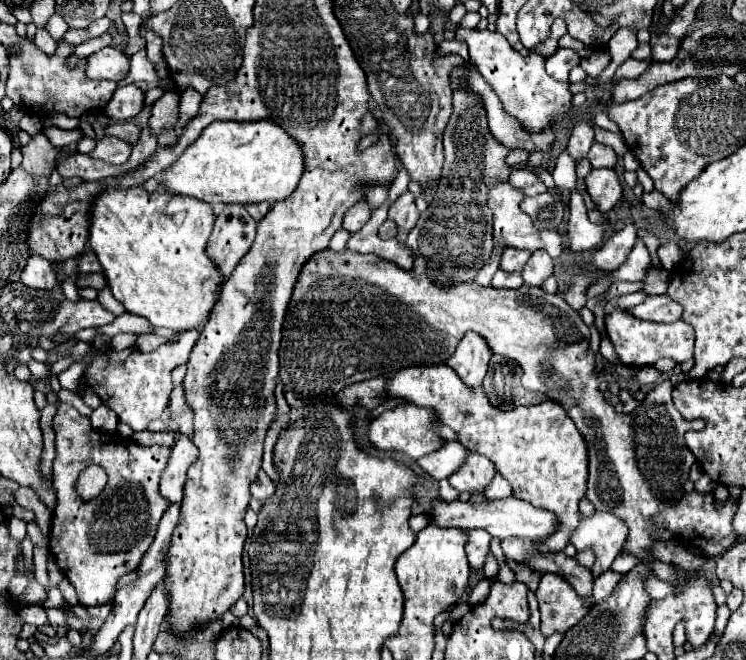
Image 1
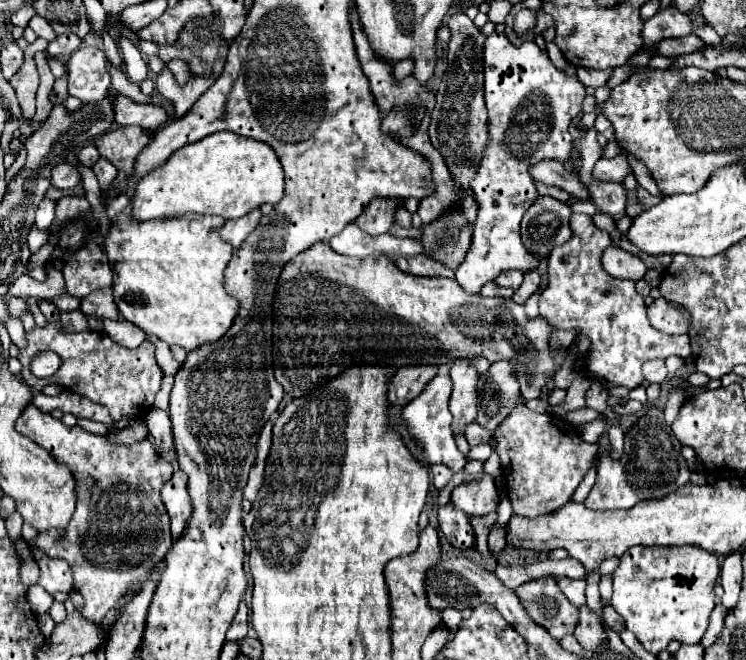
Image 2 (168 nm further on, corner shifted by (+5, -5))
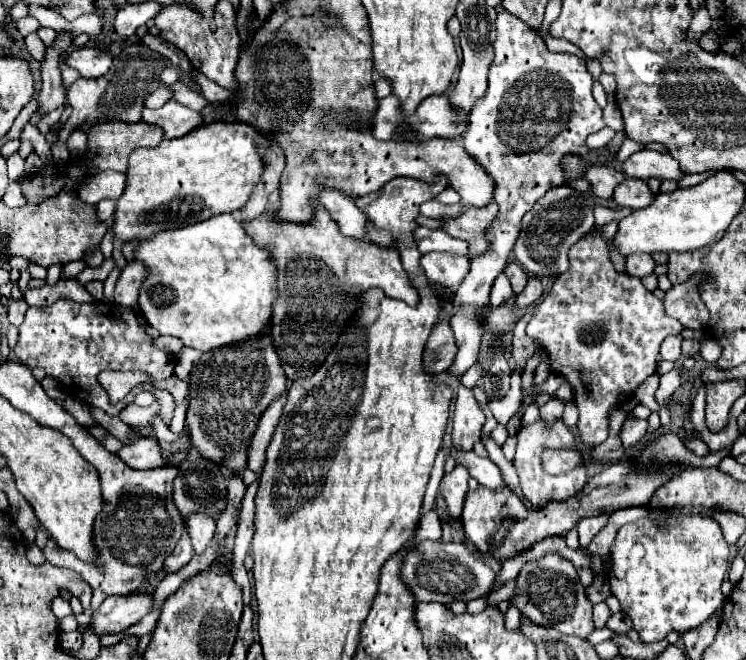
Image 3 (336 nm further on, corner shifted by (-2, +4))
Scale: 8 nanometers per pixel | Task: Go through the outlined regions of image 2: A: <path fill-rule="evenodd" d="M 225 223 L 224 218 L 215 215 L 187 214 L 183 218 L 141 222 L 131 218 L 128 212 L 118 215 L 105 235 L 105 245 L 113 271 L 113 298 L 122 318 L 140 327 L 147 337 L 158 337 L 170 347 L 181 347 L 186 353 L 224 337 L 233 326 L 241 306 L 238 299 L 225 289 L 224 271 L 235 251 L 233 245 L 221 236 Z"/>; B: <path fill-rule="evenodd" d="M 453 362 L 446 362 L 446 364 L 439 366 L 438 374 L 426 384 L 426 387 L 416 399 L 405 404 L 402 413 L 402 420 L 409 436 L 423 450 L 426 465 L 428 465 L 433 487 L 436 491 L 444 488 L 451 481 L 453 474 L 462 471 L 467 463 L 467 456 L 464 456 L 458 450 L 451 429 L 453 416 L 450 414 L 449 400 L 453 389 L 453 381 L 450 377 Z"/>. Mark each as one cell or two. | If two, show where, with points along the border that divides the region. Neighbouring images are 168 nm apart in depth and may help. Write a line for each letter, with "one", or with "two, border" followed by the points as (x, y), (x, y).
A: one
B: two, border (428, 465), (430, 463), (441, 463), (453, 473)

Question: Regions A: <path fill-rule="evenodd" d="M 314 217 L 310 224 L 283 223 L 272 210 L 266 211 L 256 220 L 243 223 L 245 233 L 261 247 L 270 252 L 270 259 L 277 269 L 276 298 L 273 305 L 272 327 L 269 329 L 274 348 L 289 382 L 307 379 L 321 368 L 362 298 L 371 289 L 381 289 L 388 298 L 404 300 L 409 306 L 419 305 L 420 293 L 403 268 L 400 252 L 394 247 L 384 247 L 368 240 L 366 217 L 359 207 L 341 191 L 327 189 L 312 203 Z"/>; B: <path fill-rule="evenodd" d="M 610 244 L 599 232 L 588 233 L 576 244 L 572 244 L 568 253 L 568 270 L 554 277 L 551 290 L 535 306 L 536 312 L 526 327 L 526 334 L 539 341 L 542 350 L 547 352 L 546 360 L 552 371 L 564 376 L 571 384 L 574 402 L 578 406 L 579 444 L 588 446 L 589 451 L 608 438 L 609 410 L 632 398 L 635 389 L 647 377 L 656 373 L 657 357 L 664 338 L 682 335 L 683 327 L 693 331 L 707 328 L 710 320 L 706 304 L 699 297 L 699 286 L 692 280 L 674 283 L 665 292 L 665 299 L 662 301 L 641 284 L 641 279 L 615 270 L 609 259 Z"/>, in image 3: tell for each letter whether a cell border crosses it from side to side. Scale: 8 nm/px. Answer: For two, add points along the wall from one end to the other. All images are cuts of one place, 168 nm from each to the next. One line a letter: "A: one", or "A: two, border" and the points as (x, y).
A: two, border (318, 200), (344, 235), (367, 240)
B: two, border (662, 301), (663, 310), (684, 326)

